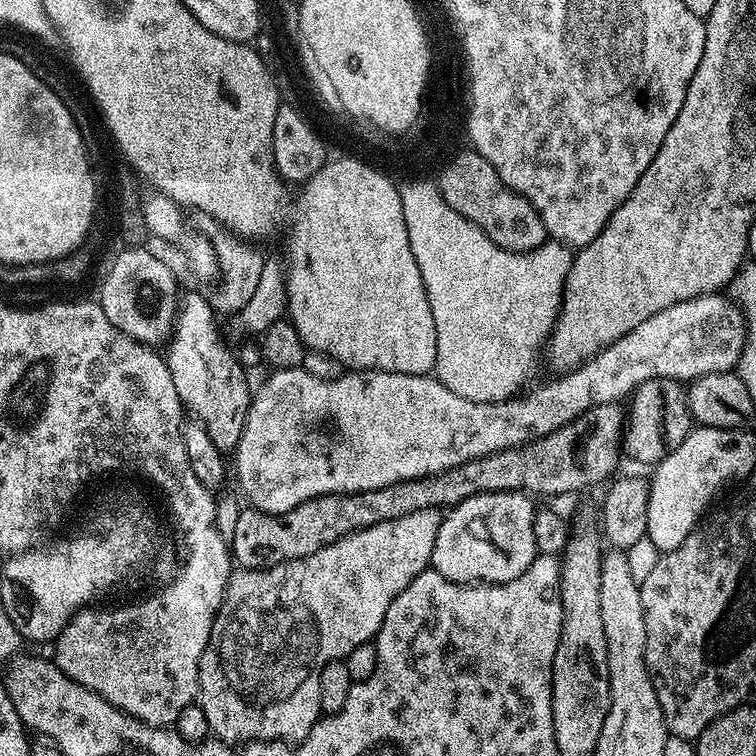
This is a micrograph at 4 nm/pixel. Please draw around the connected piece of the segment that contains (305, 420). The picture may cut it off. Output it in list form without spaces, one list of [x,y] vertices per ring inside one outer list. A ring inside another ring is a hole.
[[[724,294],[690,298],[686,302],[678,302],[674,306],[666,306],[662,310],[658,310],[658,314],[654,314],[651,318],[646,318],[646,322],[641,322],[640,325],[634,326],[634,330],[630,330],[630,334],[622,334],[622,338],[618,338],[609,348],[600,349],[595,356],[591,356],[589,360],[584,361],[579,368],[557,375],[555,377],[557,380],[552,380],[549,384],[544,384],[541,388],[534,389],[533,392],[525,391],[511,400],[503,400],[493,404],[470,402],[470,398],[462,398],[462,394],[454,394],[454,390],[447,388],[441,380],[436,379],[435,375],[432,374],[419,376],[418,374],[348,370],[338,378],[323,380],[322,378],[314,378],[314,374],[308,372],[302,366],[298,368],[278,368],[271,373],[272,377],[260,389],[257,387],[253,391],[252,404],[246,414],[242,436],[238,438],[234,449],[234,457],[236,456],[234,476],[236,472],[236,480],[240,483],[240,488],[244,491],[245,498],[248,499],[245,501],[251,507],[257,508],[260,512],[269,512],[272,516],[294,510],[294,506],[298,506],[310,498],[318,498],[326,494],[378,490],[382,486],[390,486],[394,482],[406,482],[414,478],[433,476],[442,470],[450,470],[451,468],[462,466],[474,458],[489,456],[507,448],[518,448],[529,444],[532,440],[542,438],[546,434],[554,434],[558,430],[562,430],[570,422],[577,420],[583,412],[588,412],[594,406],[619,404],[627,401],[632,393],[636,391],[636,387],[642,382],[650,382],[654,378],[670,378],[671,380],[679,380],[681,382],[691,382],[706,374],[731,372],[740,363],[740,355],[744,349],[747,337],[748,324],[744,321],[744,313],[740,311],[740,305],[735,300]]]

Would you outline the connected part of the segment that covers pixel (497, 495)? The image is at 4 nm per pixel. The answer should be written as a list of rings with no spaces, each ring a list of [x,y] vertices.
[[[521,490],[519,492],[477,492],[468,496],[461,504],[447,509],[443,513],[438,534],[434,538],[431,568],[442,578],[459,584],[505,584],[518,574],[522,574],[534,562],[538,554],[534,518],[538,511],[532,505],[533,497]]]

